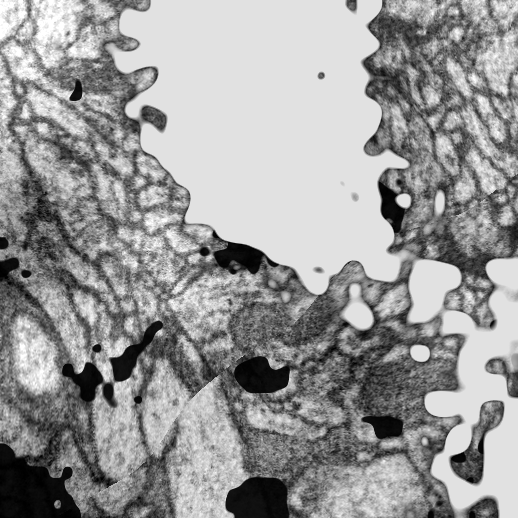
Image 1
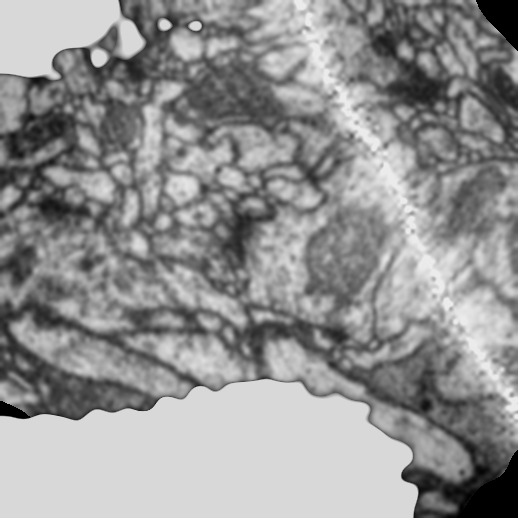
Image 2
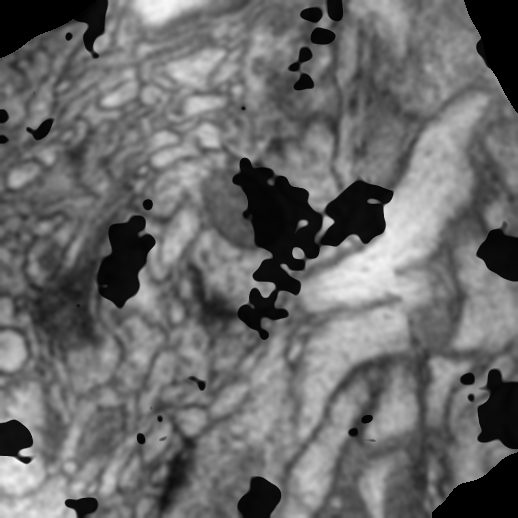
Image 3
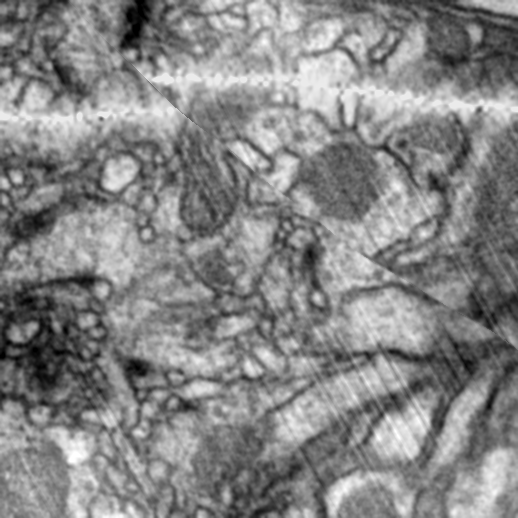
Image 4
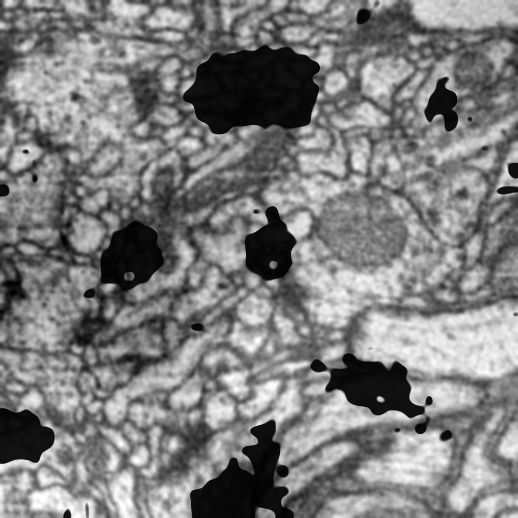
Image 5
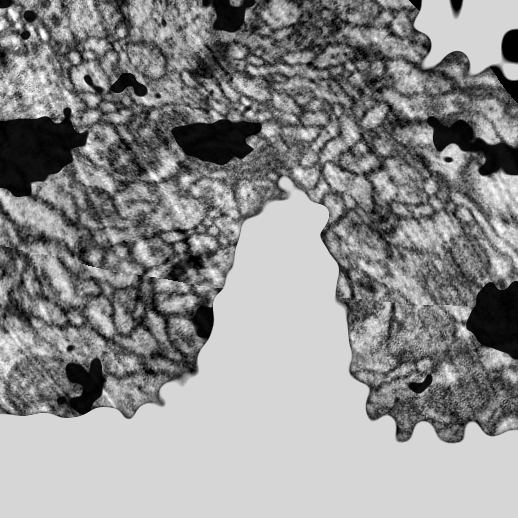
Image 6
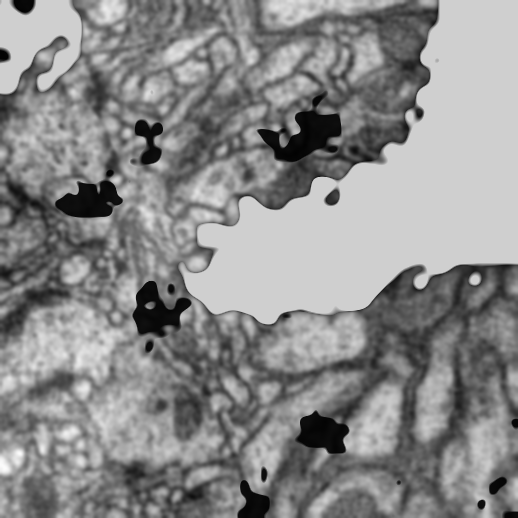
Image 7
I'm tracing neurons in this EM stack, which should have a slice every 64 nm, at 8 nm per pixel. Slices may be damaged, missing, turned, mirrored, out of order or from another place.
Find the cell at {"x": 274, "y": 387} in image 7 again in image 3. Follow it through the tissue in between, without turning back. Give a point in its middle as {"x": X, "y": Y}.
{"x": 230, "y": 397}

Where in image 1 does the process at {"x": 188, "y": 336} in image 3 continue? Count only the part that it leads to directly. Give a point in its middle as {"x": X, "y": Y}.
{"x": 181, "y": 245}

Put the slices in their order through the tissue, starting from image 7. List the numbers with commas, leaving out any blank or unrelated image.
7, 4, 6, 5, 3, 2, 1

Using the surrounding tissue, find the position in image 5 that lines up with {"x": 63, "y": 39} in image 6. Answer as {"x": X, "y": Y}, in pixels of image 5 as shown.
{"x": 42, "y": 234}

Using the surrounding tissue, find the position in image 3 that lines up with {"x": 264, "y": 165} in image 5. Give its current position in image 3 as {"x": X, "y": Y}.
{"x": 127, "y": 187}

